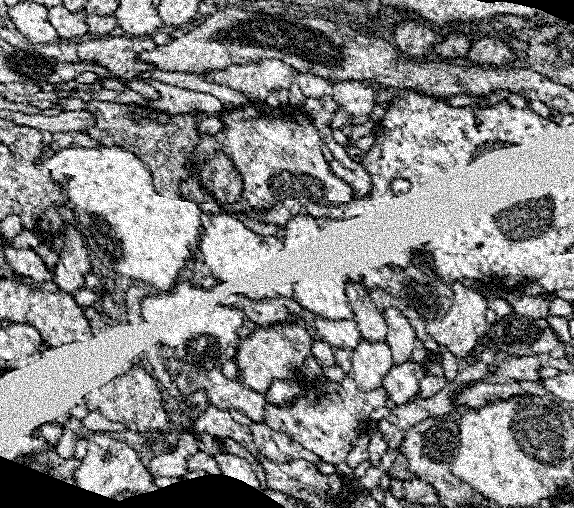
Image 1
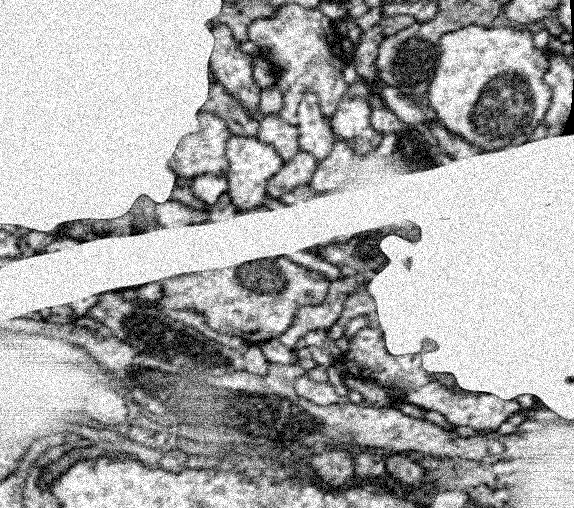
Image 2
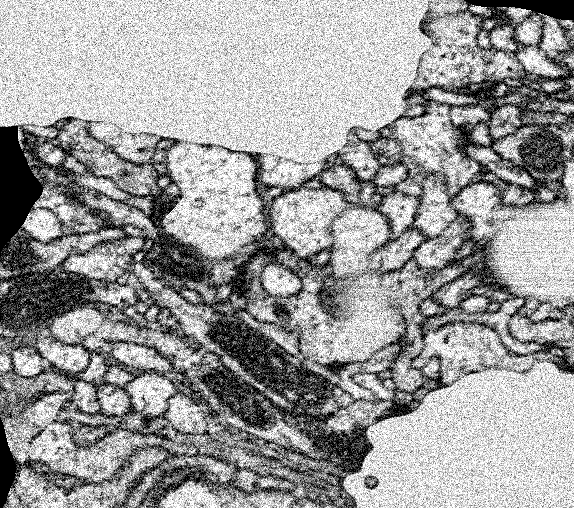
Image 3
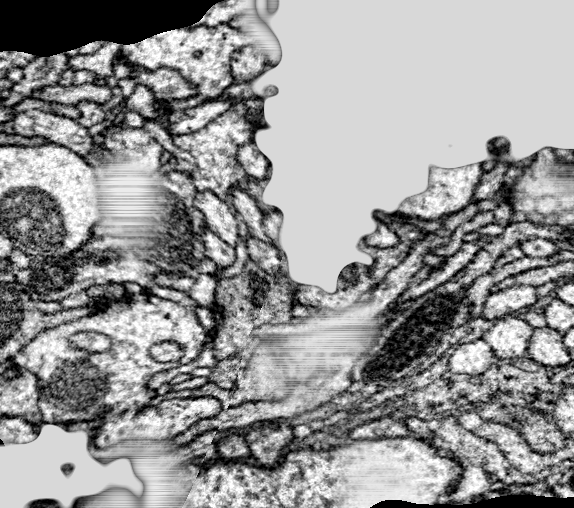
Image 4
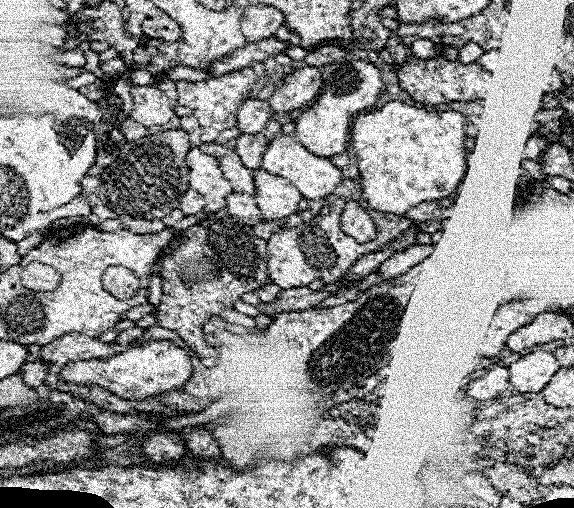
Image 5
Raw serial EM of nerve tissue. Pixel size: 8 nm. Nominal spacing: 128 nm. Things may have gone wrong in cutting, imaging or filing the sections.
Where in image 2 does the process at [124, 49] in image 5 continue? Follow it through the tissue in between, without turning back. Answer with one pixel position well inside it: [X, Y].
[237, 16]

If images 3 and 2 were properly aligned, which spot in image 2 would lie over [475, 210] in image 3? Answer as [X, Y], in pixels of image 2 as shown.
[345, 139]

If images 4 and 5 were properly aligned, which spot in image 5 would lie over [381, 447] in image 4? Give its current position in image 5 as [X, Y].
[333, 450]

